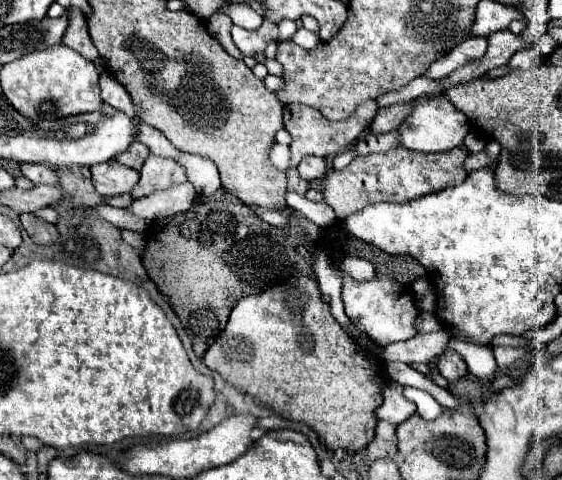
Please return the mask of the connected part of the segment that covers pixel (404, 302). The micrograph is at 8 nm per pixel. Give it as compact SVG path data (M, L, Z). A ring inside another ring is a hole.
M344 275L342 301L346 307L346 315L354 319L356 327L364 331L380 347L386 347L396 341L406 341L416 335L414 319L418 317L420 311L414 305L414 291L410 285L400 285L384 275L378 275L366 283L358 283L352 277Z

